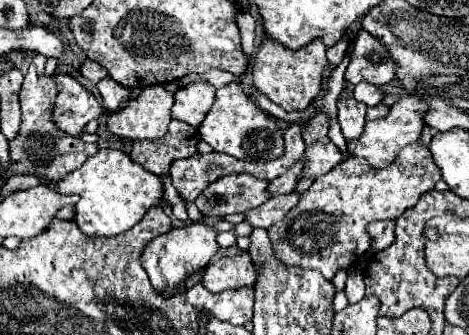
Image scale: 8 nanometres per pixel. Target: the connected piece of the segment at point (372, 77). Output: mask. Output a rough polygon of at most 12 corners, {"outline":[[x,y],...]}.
{"outline":[[369,32],[351,44],[345,80],[383,86],[395,62]]}

